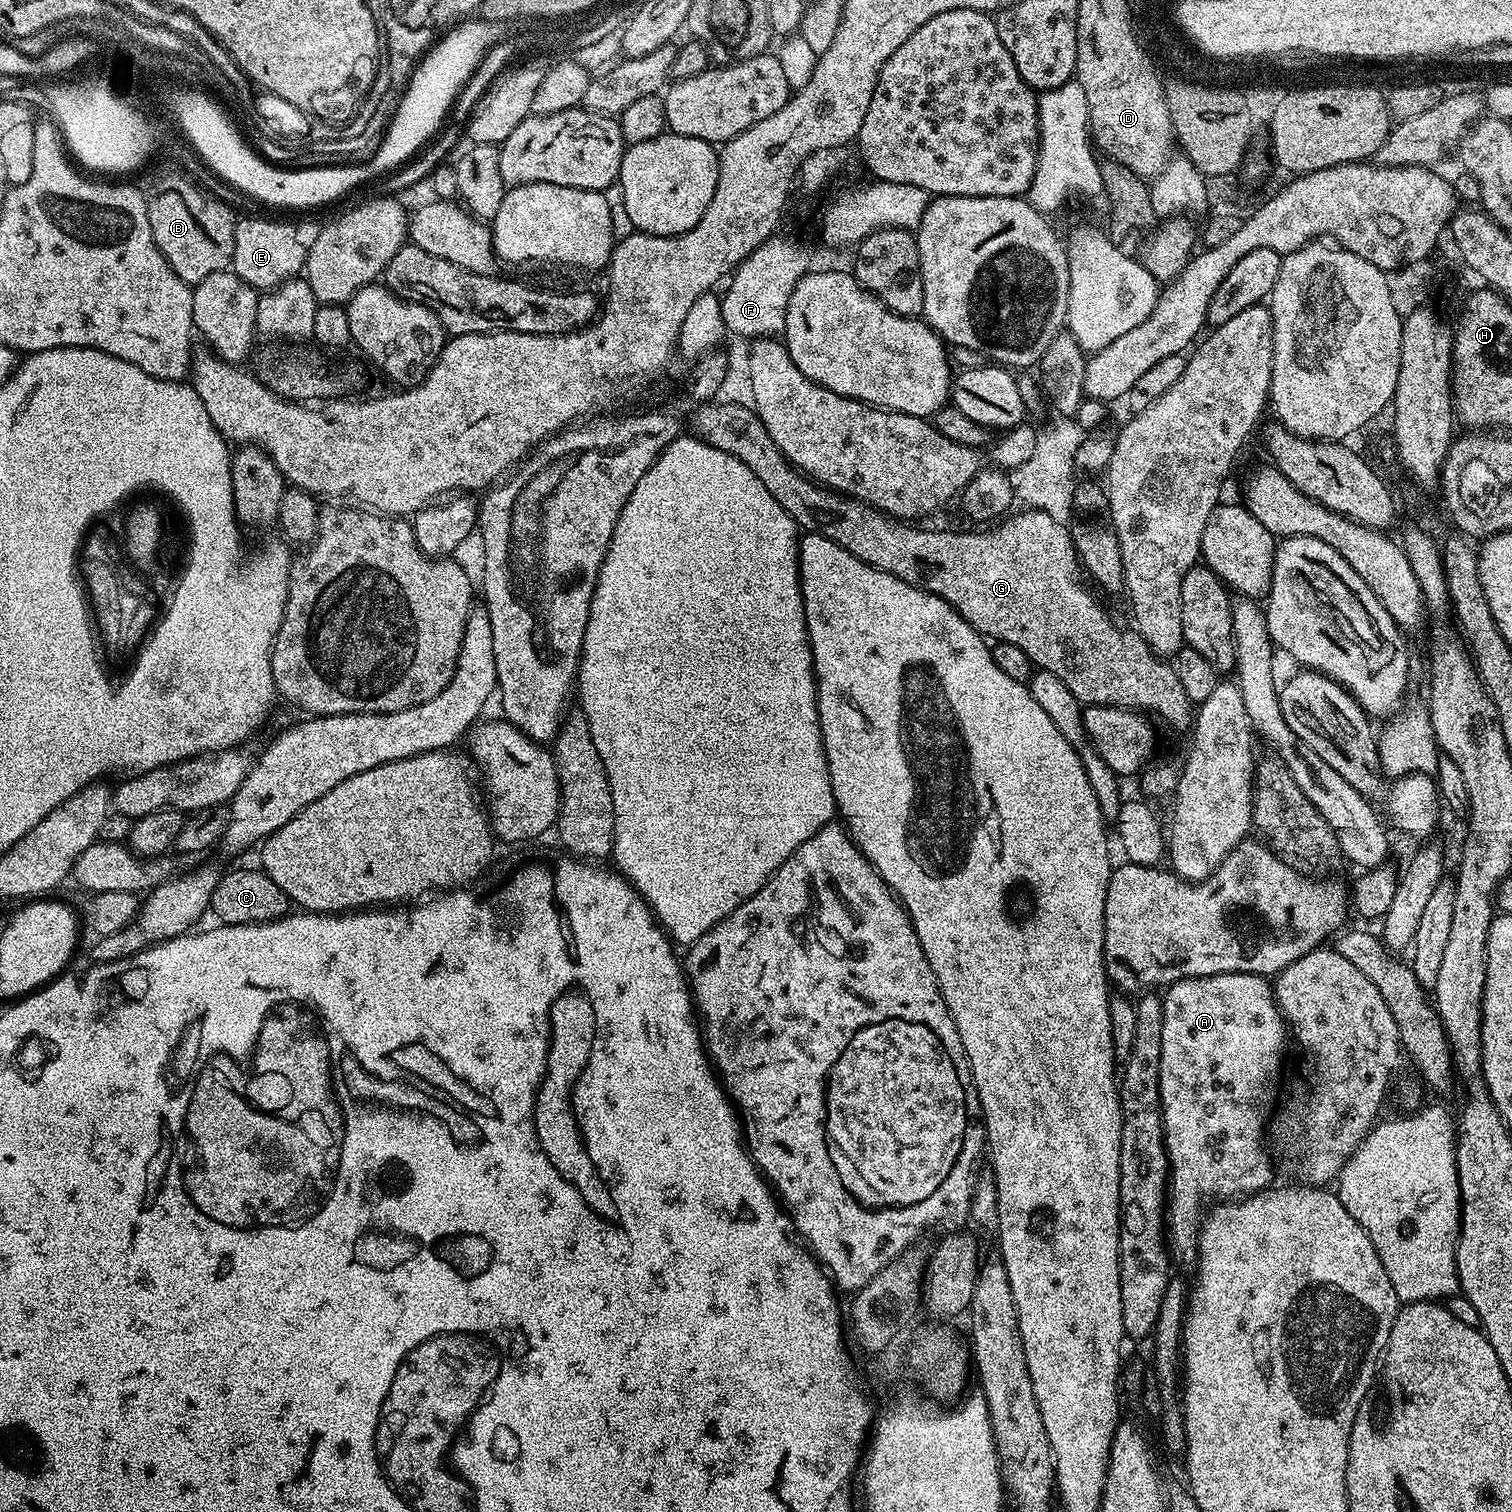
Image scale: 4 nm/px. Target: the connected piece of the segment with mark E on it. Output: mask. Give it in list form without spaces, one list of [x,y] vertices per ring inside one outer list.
[[[241,219],[236,226],[236,233],[234,234],[234,254],[232,255],[232,263],[230,265],[231,271],[238,274],[238,278],[245,280],[248,285],[257,290],[275,290],[289,278],[296,278],[303,273],[304,262],[306,259],[306,244],[305,241],[300,241],[300,236],[288,224],[283,224],[280,220],[243,220]]]

